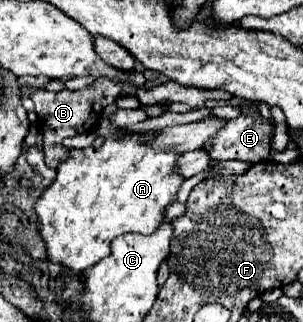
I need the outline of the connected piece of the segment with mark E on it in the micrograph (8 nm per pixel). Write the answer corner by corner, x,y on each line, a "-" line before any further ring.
238,116
220,128
208,144
208,156
214,162
220,160
246,160
250,164
258,164
268,160
270,156
270,138
272,138
274,124
266,118
252,118
252,116

